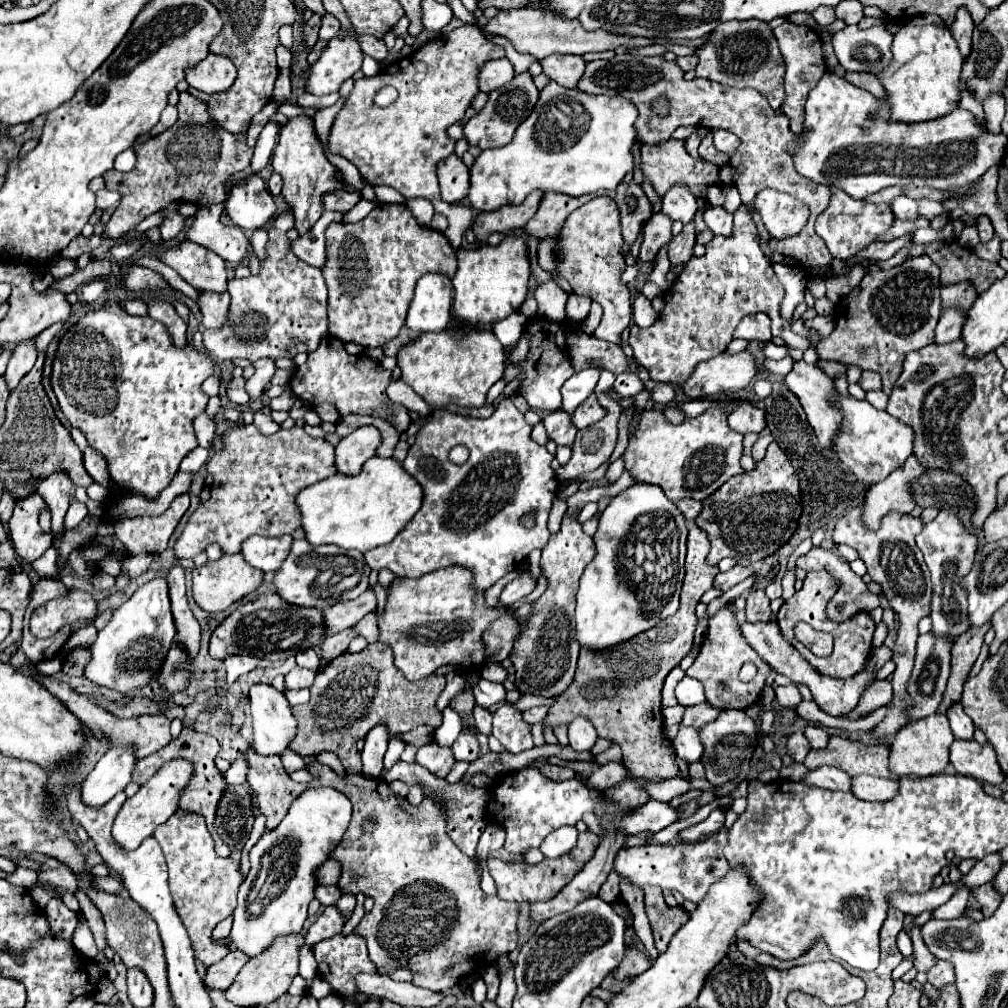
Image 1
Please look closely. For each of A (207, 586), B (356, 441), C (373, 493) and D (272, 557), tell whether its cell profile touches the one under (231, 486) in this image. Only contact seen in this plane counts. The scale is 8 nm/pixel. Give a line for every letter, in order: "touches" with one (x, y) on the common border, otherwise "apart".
A: touches (233, 553)
B: touches (335, 461)
C: touches (303, 489)
D: touches (263, 536)

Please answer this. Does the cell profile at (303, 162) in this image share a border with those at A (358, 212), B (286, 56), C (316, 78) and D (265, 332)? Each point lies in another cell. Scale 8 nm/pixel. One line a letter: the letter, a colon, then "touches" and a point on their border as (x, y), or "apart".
A: apart
B: apart
C: apart
D: touches (293, 215)

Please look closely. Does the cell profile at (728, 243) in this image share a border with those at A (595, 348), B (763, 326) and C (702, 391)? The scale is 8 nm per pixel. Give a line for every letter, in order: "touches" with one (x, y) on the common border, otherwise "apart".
A: touches (638, 362)
B: touches (755, 313)
C: touches (699, 364)

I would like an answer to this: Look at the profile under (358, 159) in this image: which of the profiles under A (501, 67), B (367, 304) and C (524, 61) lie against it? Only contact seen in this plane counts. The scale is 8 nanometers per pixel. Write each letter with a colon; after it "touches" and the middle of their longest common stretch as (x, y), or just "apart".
A: touches (482, 66)
B: touches (448, 240)
C: touches (495, 43)

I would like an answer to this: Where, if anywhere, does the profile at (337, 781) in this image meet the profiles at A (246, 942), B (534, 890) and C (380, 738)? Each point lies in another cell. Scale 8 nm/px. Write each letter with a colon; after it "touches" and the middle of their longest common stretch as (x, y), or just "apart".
A: touches (334, 789)
B: touches (506, 900)
C: touches (369, 776)

